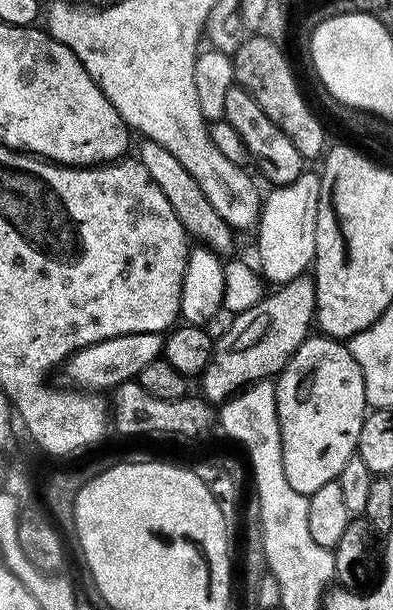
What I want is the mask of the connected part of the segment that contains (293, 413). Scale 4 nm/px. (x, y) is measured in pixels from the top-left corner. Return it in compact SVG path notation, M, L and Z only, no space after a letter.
M311 334L299 346L299 350L295 350L275 383L279 434L283 442L283 474L287 474L287 482L291 482L294 490L310 496L319 490L319 486L327 486L327 482L338 479L343 466L347 466L356 453L359 430L363 430L367 415L363 370L359 370L359 362L355 362L350 354L348 343L334 340L331 336Z

